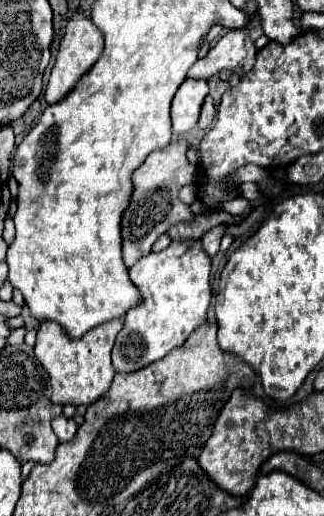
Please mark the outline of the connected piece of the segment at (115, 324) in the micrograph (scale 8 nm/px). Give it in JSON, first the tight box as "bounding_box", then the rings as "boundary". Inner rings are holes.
{"bounding_box":[34,318,124,406],"boundary":[[[120,318],[120,320],[112,320],[108,324],[100,324],[100,326],[92,328],[92,332],[84,334],[84,338],[80,338],[80,340],[72,340],[54,322],[40,324],[34,352],[36,352],[36,358],[40,360],[40,364],[50,374],[54,404],[90,406],[108,392],[112,378],[116,374],[112,368],[112,362],[110,362],[110,352],[112,352],[114,340],[122,328],[122,322],[124,320]]]}

